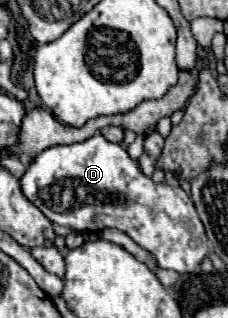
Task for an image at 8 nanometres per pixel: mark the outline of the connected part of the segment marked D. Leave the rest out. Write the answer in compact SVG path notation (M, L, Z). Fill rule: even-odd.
M96 133L94 137L90 137L90 139L82 141L82 143L56 145L56 147L50 147L50 149L46 149L46 151L42 151L42 153L34 159L34 163L28 165L28 171L26 171L26 175L20 179L20 185L22 185L24 195L26 195L52 223L58 223L58 225L64 225L64 227L72 227L72 229L76 229L76 231L96 231L96 233L100 231L100 227L116 227L116 229L124 231L126 235L130 235L142 249L146 249L146 251L156 259L158 267L162 267L162 269L172 269L172 271L178 271L178 273L192 273L192 271L202 263L202 259L208 255L208 237L206 237L206 233L204 233L204 225L202 225L202 221L198 219L198 213L196 213L196 209L194 209L194 203L192 203L190 195L188 195L182 187L172 187L172 185L168 185L166 181L162 181L162 183L152 181L148 175L142 173L138 159L132 159L132 157L126 153L126 149L124 149L122 145L116 145L116 143L106 141L100 133Z

